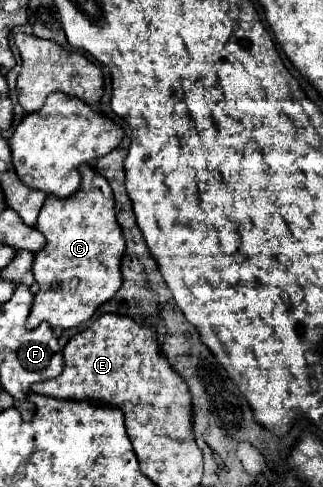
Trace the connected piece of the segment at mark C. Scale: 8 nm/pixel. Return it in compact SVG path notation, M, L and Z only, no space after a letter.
M83 165L81 173L83 183L75 195L67 199L49 195L39 213L35 227L47 243L33 259L33 275L39 283L39 293L35 295L25 323L29 329L35 329L43 321L53 329L77 327L121 287L119 265L125 251L125 239L115 219L113 191L91 165Z

